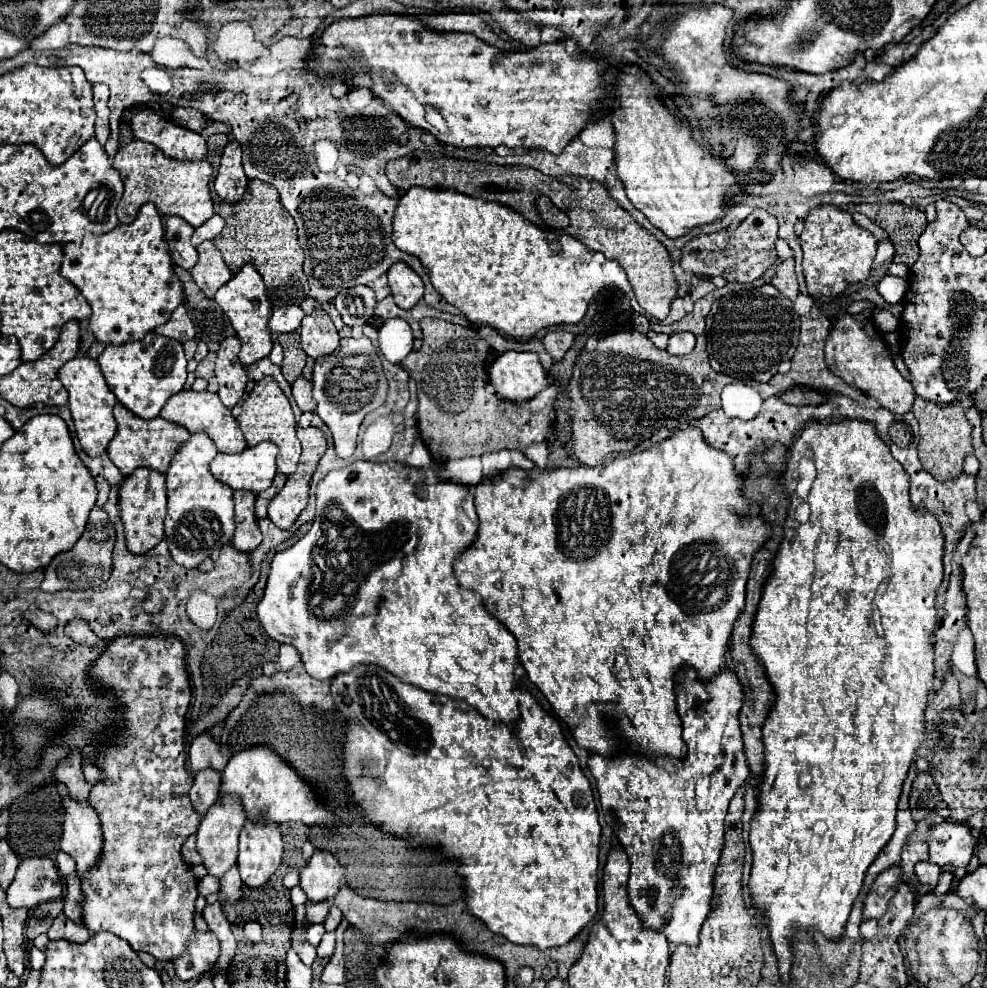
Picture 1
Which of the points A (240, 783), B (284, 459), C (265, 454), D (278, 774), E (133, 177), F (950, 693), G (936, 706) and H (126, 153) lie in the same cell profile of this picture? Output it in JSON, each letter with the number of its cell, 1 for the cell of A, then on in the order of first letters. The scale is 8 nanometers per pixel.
{"A":1,"B":2,"C":3,"D":1,"E":4,"F":5,"G":5,"H":4}

